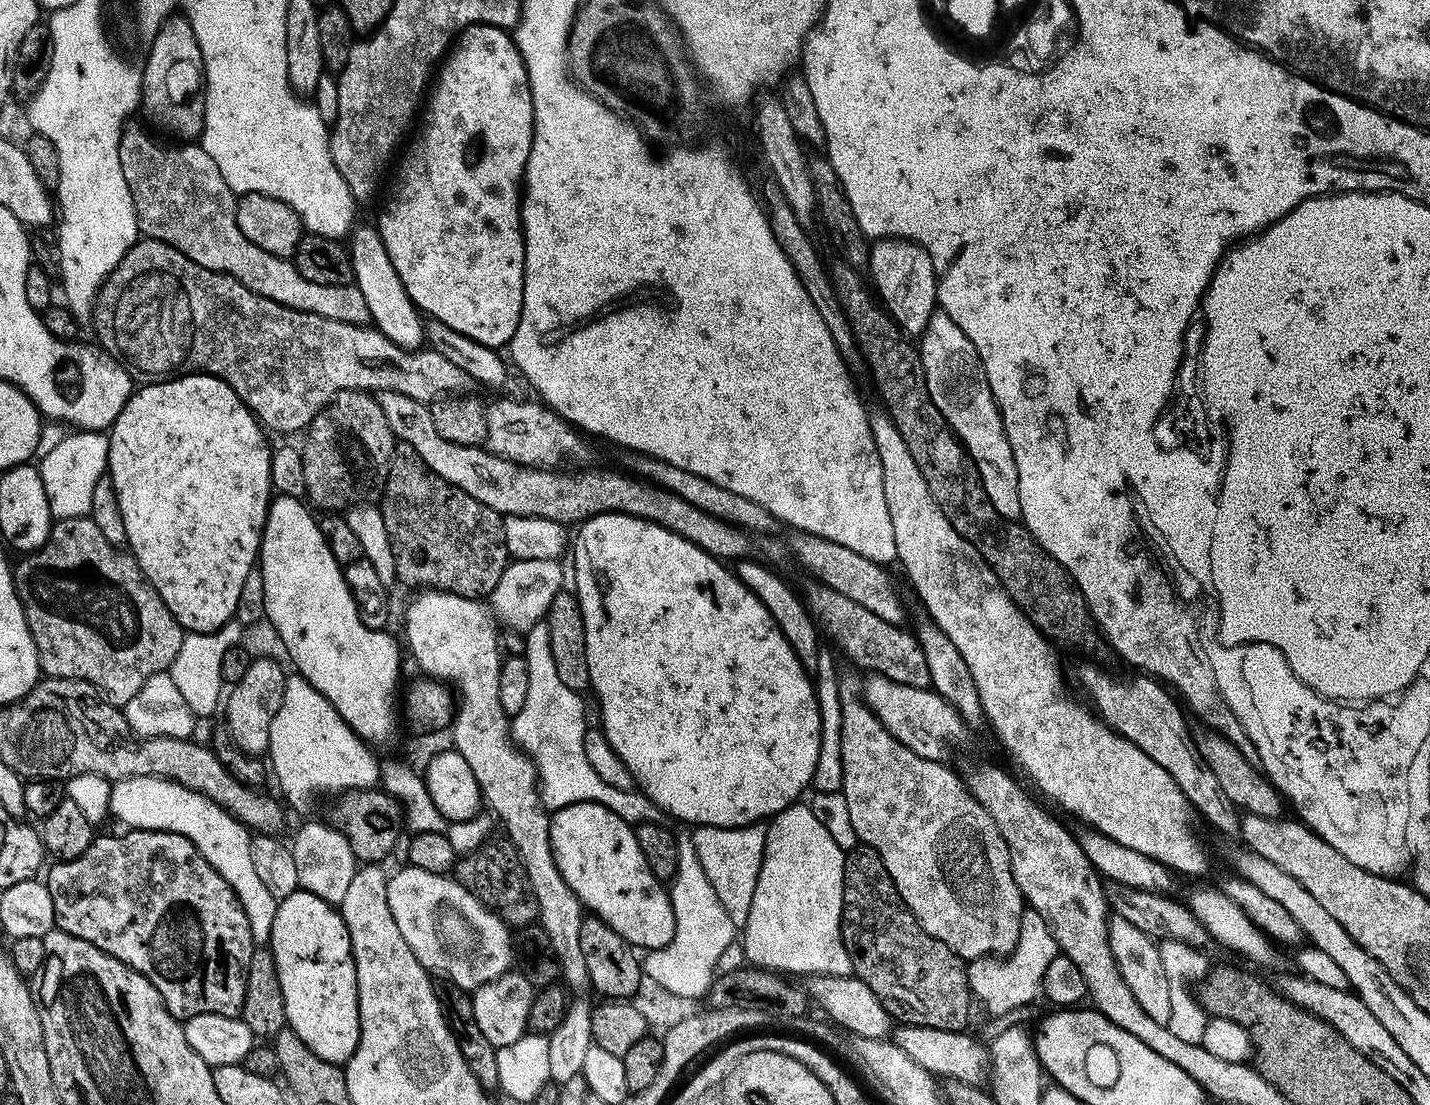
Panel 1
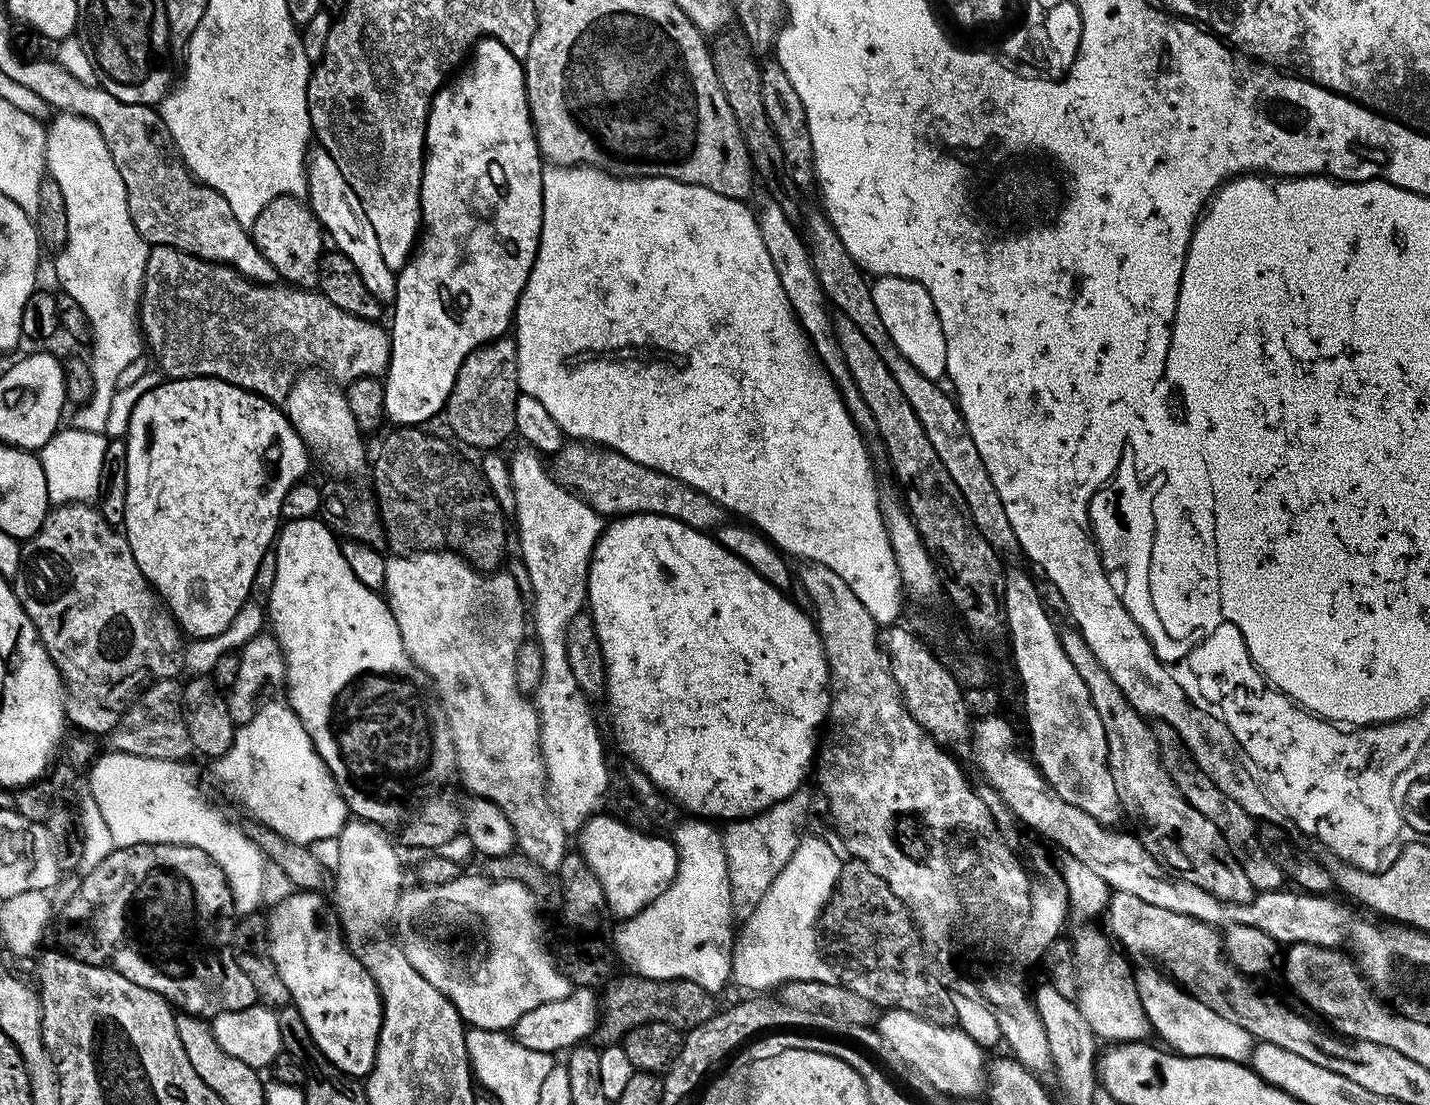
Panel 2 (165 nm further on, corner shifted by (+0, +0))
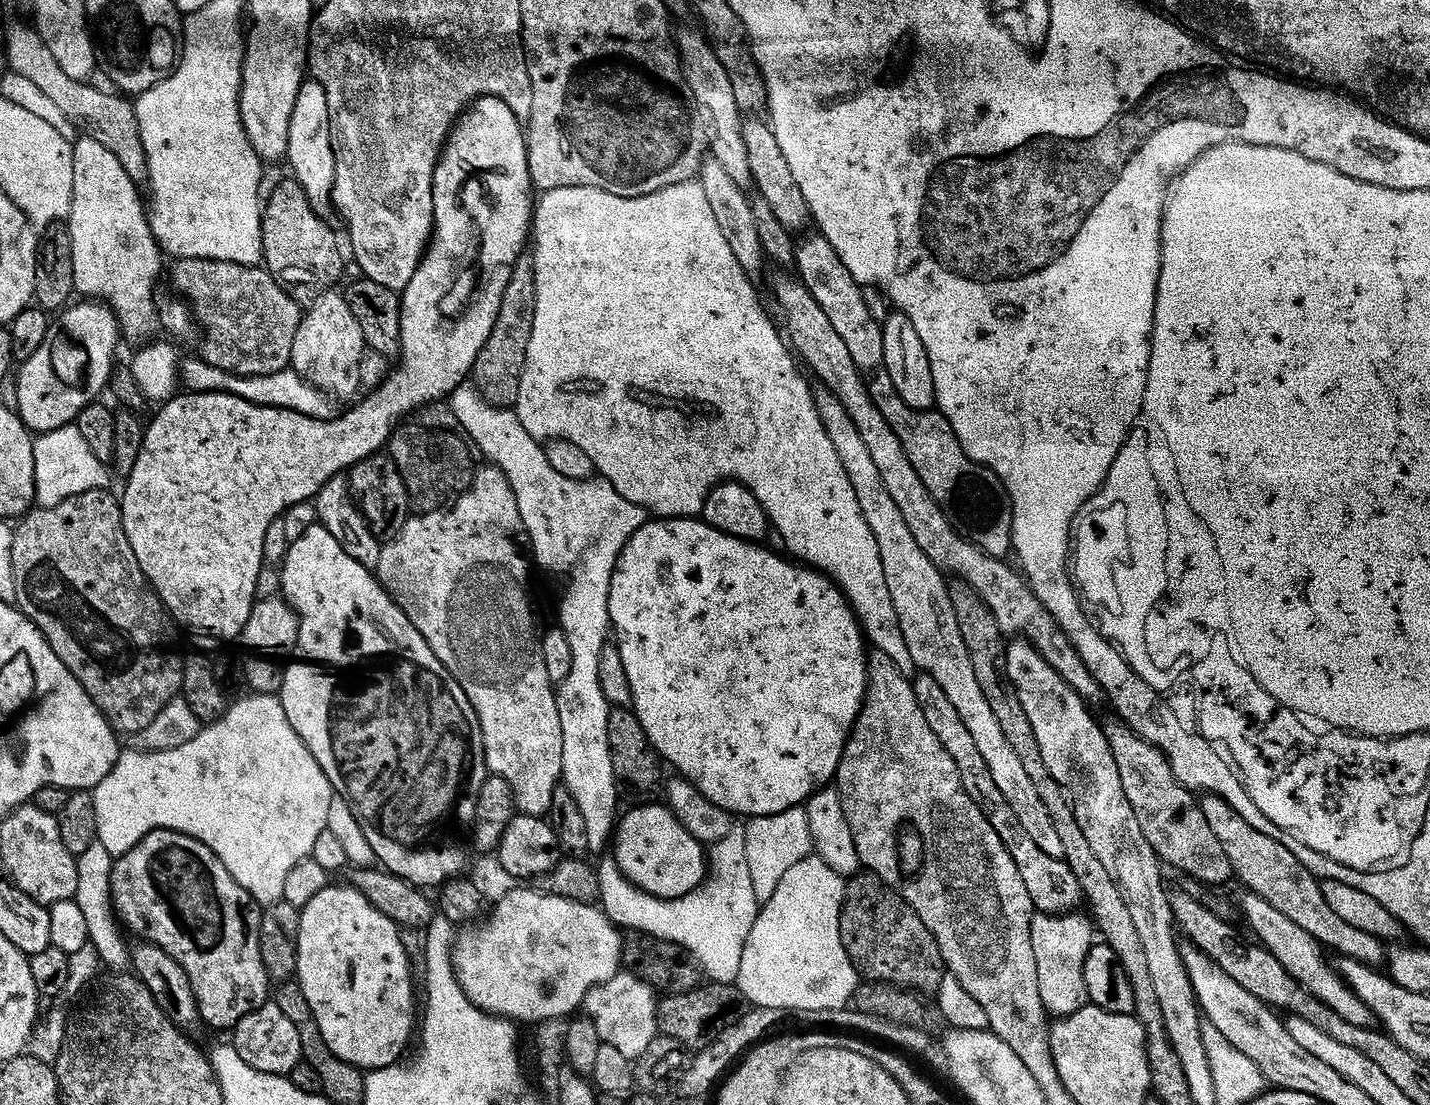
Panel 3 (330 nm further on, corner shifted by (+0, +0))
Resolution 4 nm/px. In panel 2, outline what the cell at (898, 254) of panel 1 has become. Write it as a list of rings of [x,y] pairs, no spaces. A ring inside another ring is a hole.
[[[881,276],[871,281],[874,310],[886,326],[892,345],[922,374],[930,380],[943,381],[946,376],[946,334],[942,334],[942,322],[934,310],[934,298],[918,282],[901,276]]]

